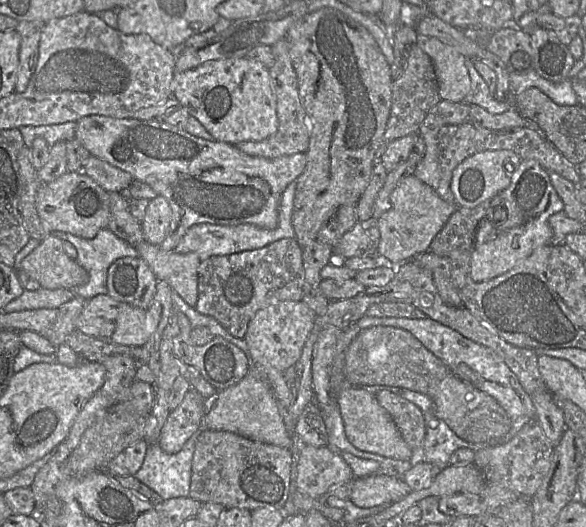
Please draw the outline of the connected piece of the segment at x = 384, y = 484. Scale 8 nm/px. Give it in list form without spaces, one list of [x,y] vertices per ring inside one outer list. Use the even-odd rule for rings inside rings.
[[[370,475],[354,478],[350,500],[358,507],[388,506],[412,492],[407,483],[397,476]]]

